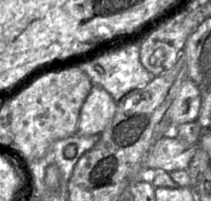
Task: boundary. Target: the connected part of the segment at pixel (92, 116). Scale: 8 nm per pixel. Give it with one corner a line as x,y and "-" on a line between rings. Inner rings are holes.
93,85
81,107
76,133
83,136
100,135
112,121
116,107
117,102
103,87

